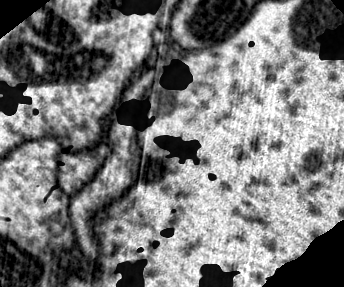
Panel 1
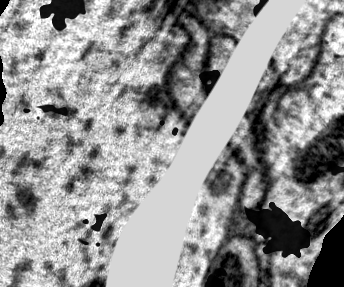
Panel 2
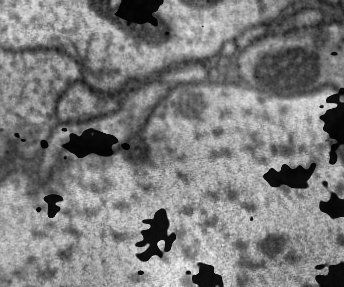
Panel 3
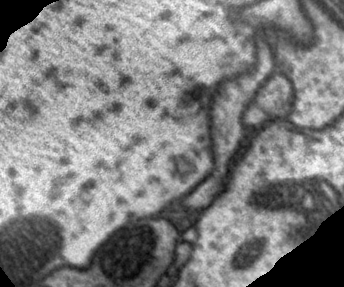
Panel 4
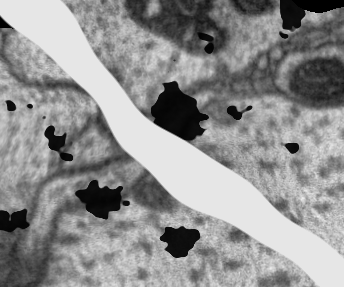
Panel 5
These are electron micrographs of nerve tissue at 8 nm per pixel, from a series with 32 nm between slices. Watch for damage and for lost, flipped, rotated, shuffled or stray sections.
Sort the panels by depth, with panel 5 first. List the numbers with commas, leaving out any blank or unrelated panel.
5, 1, 3, 2, 4

